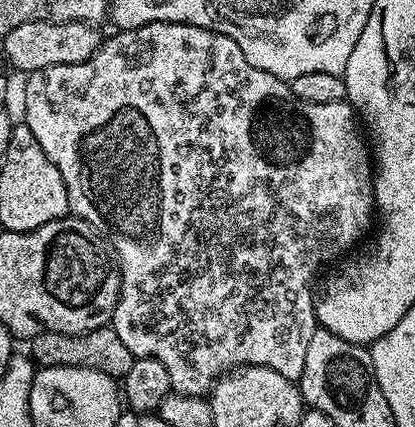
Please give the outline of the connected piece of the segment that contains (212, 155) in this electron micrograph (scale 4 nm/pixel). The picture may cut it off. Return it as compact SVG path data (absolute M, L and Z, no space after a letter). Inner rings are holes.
M152 21L139 29L124 29L113 35L111 41L109 38L99 45L84 63L44 67L29 74L25 78L24 117L24 124L36 135L40 147L44 147L44 155L56 163L64 179L70 213L88 222L100 234L120 266L122 282L112 328L134 358L160 359L168 370L171 390L180 395L206 397L219 378L248 365L263 365L280 371L289 381L301 382L308 343L319 328L314 316L316 293L313 288L310 290L310 280L318 265L349 254L359 244L358 237L365 235L370 220L373 222L376 217L372 153L355 120L354 106L347 100L304 103L304 99L296 99L287 82L252 67L252 63L244 59L244 51L240 51L228 35L220 35L215 29Z

